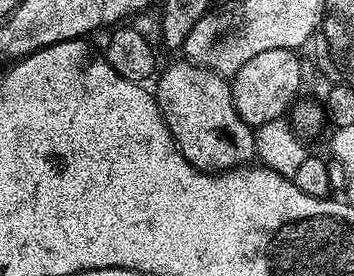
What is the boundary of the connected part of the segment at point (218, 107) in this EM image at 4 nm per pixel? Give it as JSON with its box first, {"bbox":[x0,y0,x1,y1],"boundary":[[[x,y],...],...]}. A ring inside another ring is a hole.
{"bbox":[154,61,257,175],"boundary":[[[179,61],[159,71],[155,79],[157,82],[156,86],[154,85],[154,97],[182,156],[193,168],[202,170],[205,174],[218,175],[247,167],[257,157],[256,136],[253,127],[248,126],[246,120],[238,116],[238,108],[234,108],[234,96],[229,79],[214,70],[205,70],[203,66],[196,65],[195,61]]]}

